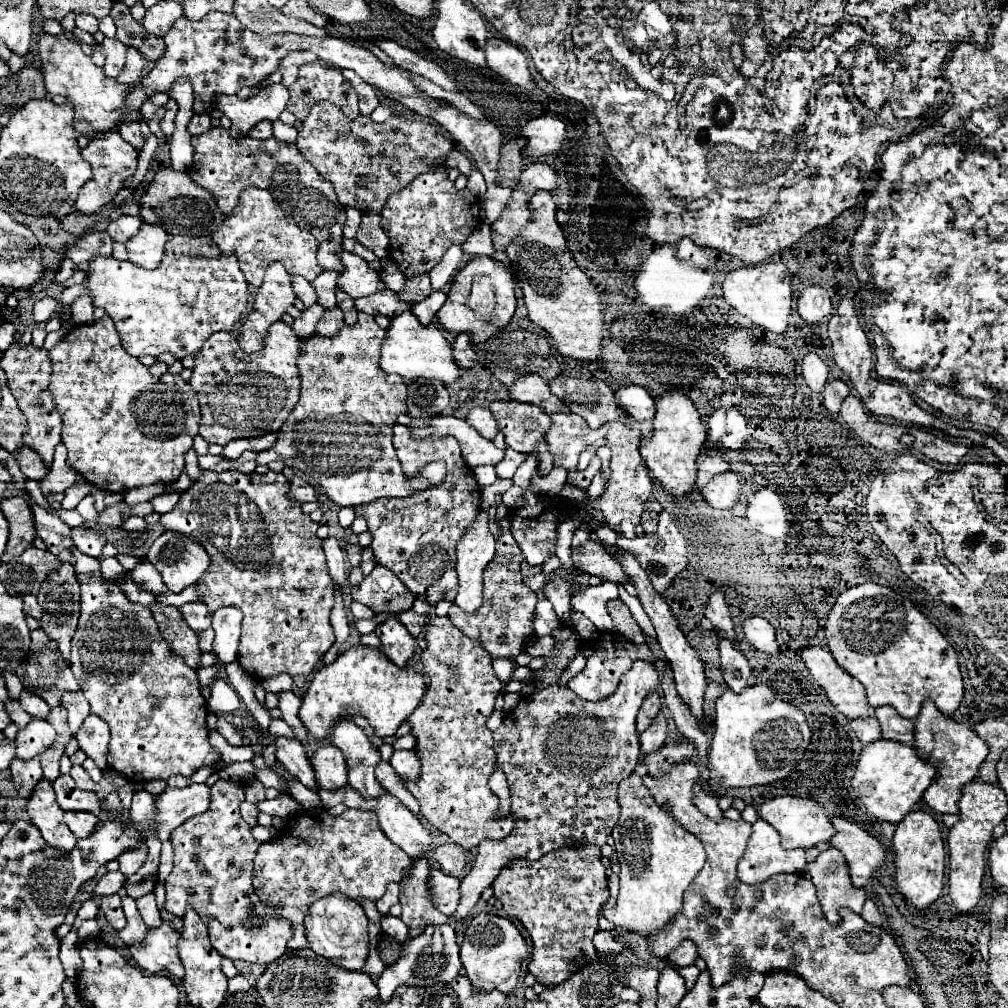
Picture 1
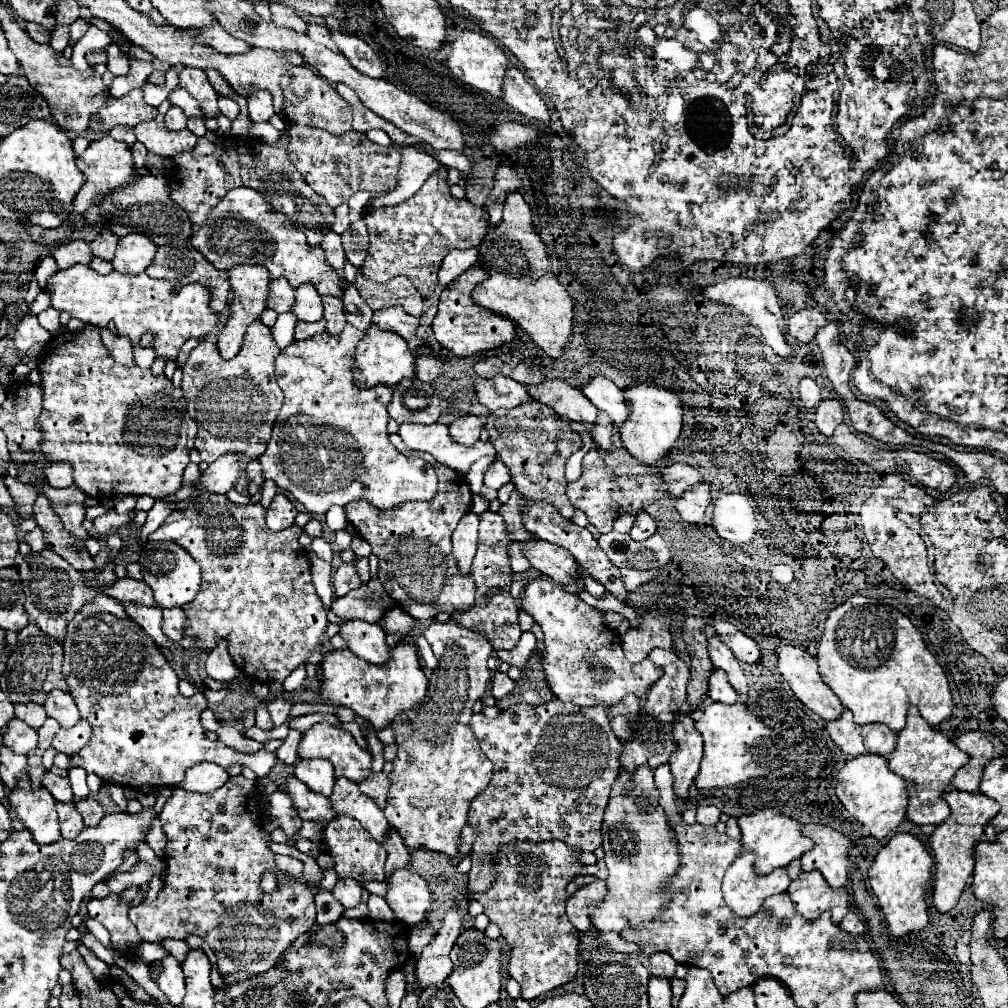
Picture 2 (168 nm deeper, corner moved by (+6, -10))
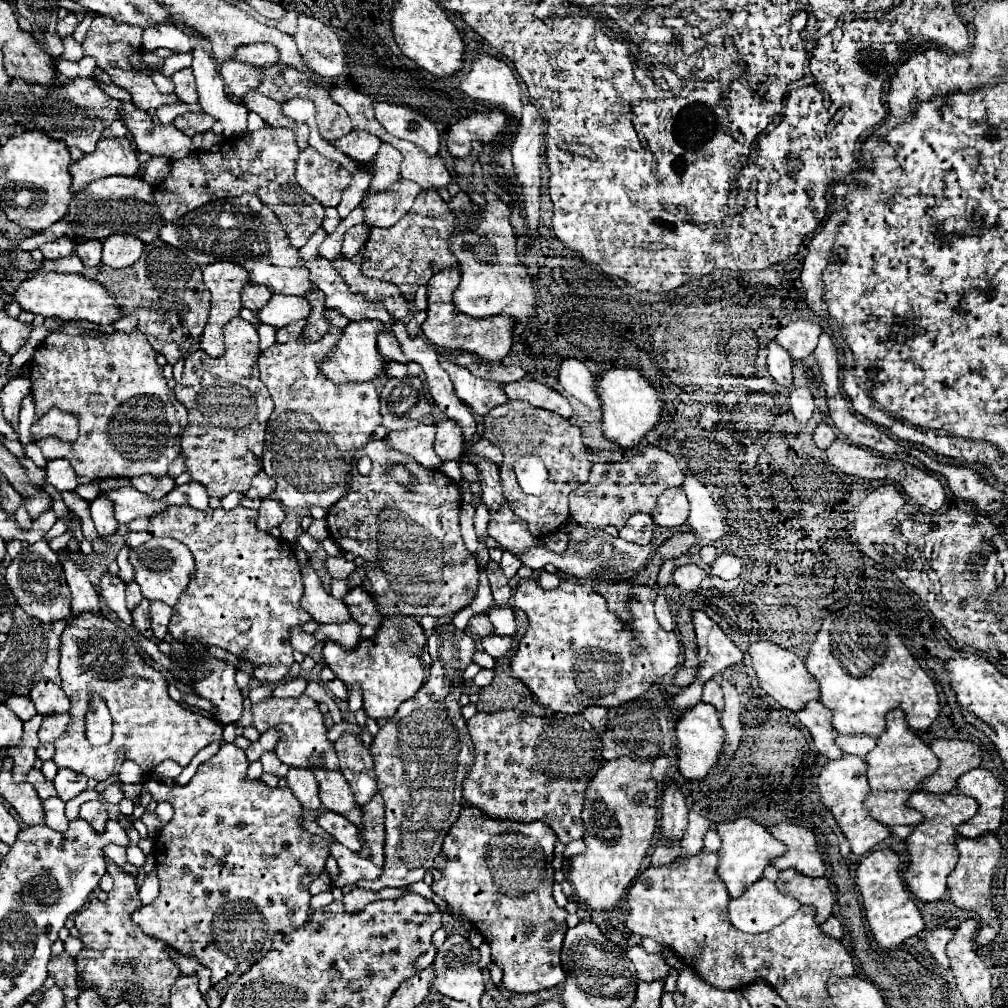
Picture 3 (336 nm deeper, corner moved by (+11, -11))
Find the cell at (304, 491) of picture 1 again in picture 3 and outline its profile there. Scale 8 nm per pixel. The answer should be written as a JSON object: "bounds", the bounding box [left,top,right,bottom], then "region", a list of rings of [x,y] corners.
{"bounds":[257,498,285,530],"region":[[[265,498],[261,508],[259,508],[259,520],[257,520],[257,528],[259,530],[271,530],[271,528],[277,528],[285,518],[285,510],[281,508],[279,500],[273,500],[273,498]]]}

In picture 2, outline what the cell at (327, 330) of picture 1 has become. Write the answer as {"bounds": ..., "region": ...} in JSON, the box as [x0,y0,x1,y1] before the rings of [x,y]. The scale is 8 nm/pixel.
{"bounds":[294,319,326,339],"region":[[[324,319],[314,321],[314,323],[298,321],[298,323],[296,323],[296,331],[294,331],[294,339],[308,339],[308,337],[312,337],[312,335],[316,335],[316,333],[324,331],[324,327],[326,327]]]}

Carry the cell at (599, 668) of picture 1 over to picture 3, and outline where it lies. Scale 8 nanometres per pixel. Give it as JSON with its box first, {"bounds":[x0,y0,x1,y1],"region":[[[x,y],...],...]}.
{"bounds":[511,580,681,714],"region":[[[525,580],[525,582],[521,582],[521,584],[517,586],[517,590],[515,590],[515,600],[513,600],[513,602],[515,602],[515,608],[521,608],[521,610],[527,614],[527,618],[531,620],[531,626],[527,628],[525,636],[521,638],[517,650],[515,650],[513,658],[511,658],[511,674],[513,674],[515,678],[523,680],[523,682],[529,686],[529,690],[537,696],[537,700],[539,700],[543,706],[551,708],[553,712],[577,714],[577,712],[583,712],[585,708],[589,708],[589,706],[593,706],[593,704],[621,706],[621,704],[625,704],[625,702],[629,702],[629,700],[635,700],[635,698],[643,696],[651,684],[655,684],[661,676],[669,674],[671,670],[675,670],[675,668],[679,666],[679,654],[681,654],[681,650],[679,650],[679,640],[677,640],[675,632],[664,630],[657,620],[655,620],[655,614],[653,614],[653,600],[655,600],[655,596],[657,596],[657,588],[651,590],[651,588],[635,586],[635,588],[631,590],[631,596],[633,596],[633,598],[631,598],[631,614],[633,614],[633,620],[631,620],[631,622],[621,622],[617,616],[613,616],[613,614],[607,610],[605,598],[603,598],[601,594],[593,592],[589,586],[581,586],[581,584],[573,582],[573,580],[563,580],[563,584],[561,584],[559,588],[543,590],[535,580]]]}

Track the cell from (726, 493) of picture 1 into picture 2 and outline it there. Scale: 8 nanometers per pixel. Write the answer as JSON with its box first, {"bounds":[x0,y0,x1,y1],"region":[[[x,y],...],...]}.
{"bounds":[674,483,710,523],"region":[[[696,483],[696,487],[690,487],[682,497],[676,497],[674,507],[686,523],[698,523],[706,515],[710,501],[710,487],[706,483]]]}

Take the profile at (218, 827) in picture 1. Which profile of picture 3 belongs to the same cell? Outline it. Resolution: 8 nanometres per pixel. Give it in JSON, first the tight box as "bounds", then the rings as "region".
{"bounds":[131,742,329,984],"region":[[[223,742],[221,748],[219,748],[219,752],[209,762],[203,762],[199,766],[197,774],[191,778],[189,784],[169,788],[163,782],[153,780],[153,778],[143,784],[143,788],[147,792],[151,792],[153,800],[157,800],[157,802],[169,802],[173,806],[173,810],[175,810],[175,816],[161,828],[161,832],[159,832],[159,836],[155,840],[155,846],[153,846],[153,854],[157,858],[157,878],[159,878],[159,886],[161,886],[159,896],[149,906],[141,906],[139,910],[135,910],[131,914],[131,920],[145,934],[171,944],[173,948],[181,950],[183,954],[195,956],[203,966],[207,966],[211,970],[211,982],[213,984],[217,984],[219,980],[223,980],[225,976],[229,976],[233,972],[247,972],[251,968],[251,964],[259,962],[259,958],[263,958],[269,952],[271,940],[273,940],[273,936],[277,932],[283,932],[287,928],[301,928],[307,922],[309,900],[311,900],[309,884],[325,870],[325,860],[329,856],[327,846],[325,846],[325,842],[321,842],[319,836],[313,836],[313,834],[307,834],[307,832],[301,830],[299,818],[301,818],[303,812],[301,812],[301,804],[293,796],[293,792],[289,788],[269,788],[263,782],[247,780],[245,772],[247,772],[245,750],[237,748],[233,742]]]}

